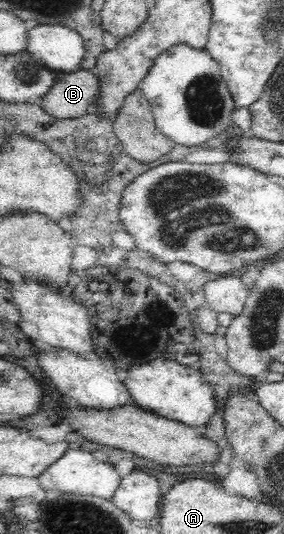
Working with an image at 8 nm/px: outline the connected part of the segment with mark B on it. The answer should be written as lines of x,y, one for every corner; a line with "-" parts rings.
77,69
68,74
51,72
55,74
56,82
52,85
49,93
39,101
49,115
55,116
57,119
77,119
96,111
98,105
96,99
99,98
101,86
99,78
93,70

